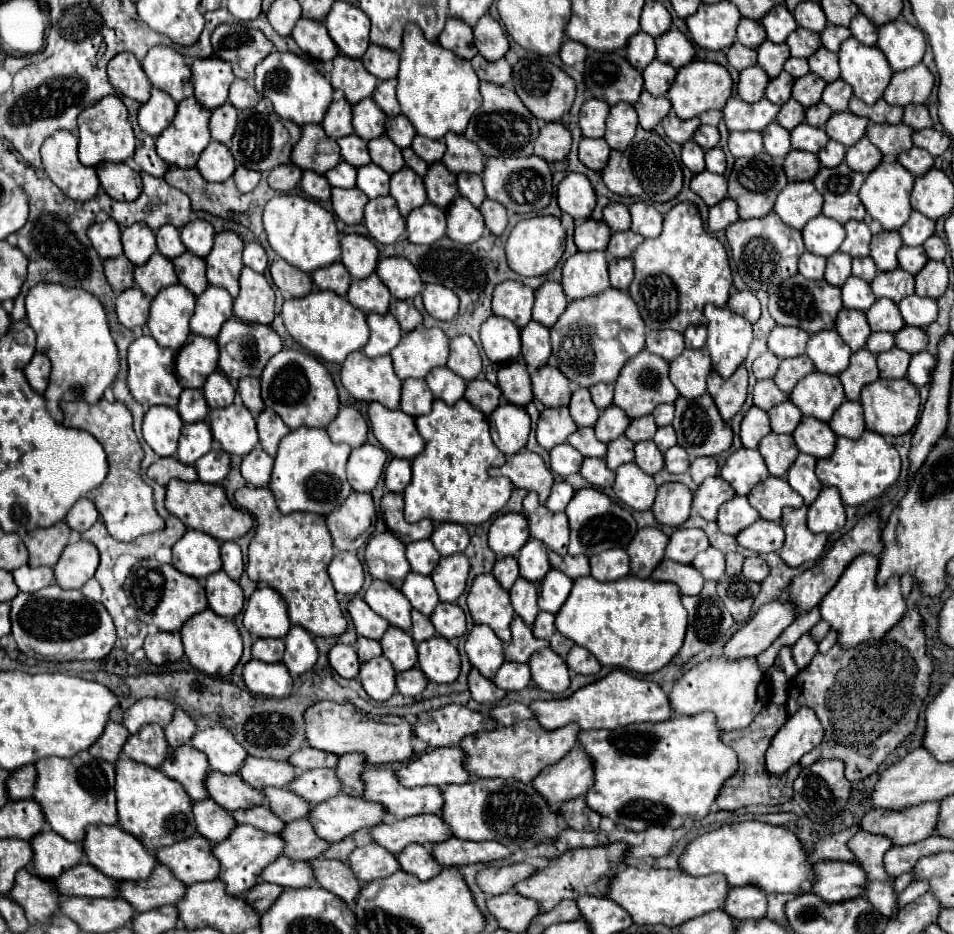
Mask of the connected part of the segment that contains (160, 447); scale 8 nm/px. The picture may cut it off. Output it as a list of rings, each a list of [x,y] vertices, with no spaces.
[[[150,407],[142,425],[146,443],[160,457],[170,457],[176,453],[180,429],[182,429],[182,419],[178,411],[170,407]]]

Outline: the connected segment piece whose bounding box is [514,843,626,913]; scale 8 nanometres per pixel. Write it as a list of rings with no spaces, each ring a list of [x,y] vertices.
[[[612,843],[612,845],[598,845],[598,847],[588,847],[588,849],[566,851],[564,855],[550,859],[548,867],[540,869],[534,875],[530,875],[528,879],[516,883],[514,891],[520,893],[522,897],[534,899],[538,903],[540,913],[550,911],[562,899],[578,899],[582,895],[604,897],[610,877],[616,873],[618,865],[622,863],[624,851],[626,851],[624,843]]]

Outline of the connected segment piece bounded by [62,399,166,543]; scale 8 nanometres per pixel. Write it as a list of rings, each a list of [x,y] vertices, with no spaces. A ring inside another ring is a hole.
[[[102,399],[96,405],[88,403],[62,403],[64,411],[64,427],[74,427],[88,431],[98,439],[98,443],[104,447],[108,455],[108,475],[104,483],[88,493],[88,499],[96,505],[100,511],[104,525],[108,533],[118,539],[118,541],[134,541],[140,535],[162,531],[164,519],[156,513],[154,509],[154,497],[152,497],[152,487],[142,481],[140,477],[140,463],[144,459],[144,451],[140,447],[140,441],[132,429],[132,415],[130,411],[120,403],[108,403]]]

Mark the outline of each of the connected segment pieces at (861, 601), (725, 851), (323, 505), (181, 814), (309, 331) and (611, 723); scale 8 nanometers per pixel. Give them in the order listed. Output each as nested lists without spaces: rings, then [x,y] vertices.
[[[860,555],[860,559],[852,561],[848,571],[838,579],[834,589],[820,601],[820,615],[826,623],[830,623],[832,631],[838,631],[836,643],[842,649],[856,647],[870,639],[882,639],[886,631],[890,631],[904,615],[906,601],[900,591],[900,579],[892,577],[884,587],[876,585],[878,557]]]
[[[760,821],[724,825],[692,839],[678,857],[678,865],[692,877],[720,873],[730,887],[752,885],[764,893],[796,893],[804,883],[812,883],[812,865],[806,861],[798,837],[786,827]]]
[[[300,427],[290,431],[278,447],[274,459],[274,471],[270,479],[270,491],[274,493],[276,505],[282,513],[308,511],[316,515],[328,515],[344,503],[352,493],[352,487],[346,479],[346,461],[352,447],[332,443],[326,429]]]
[[[122,755],[116,761],[116,809],[120,827],[134,835],[146,851],[172,845],[188,835],[196,835],[196,823],[192,819],[192,801],[184,795],[184,789],[174,779],[162,775],[162,771],[144,767]]]
[[[312,291],[300,299],[288,299],[284,301],[282,317],[288,333],[304,349],[330,363],[342,363],[348,353],[362,349],[370,337],[366,315],[356,311],[356,307],[352,307],[346,297],[336,295],[334,291]]]
[[[614,669],[604,679],[594,681],[566,699],[552,699],[552,701],[534,701],[528,705],[534,711],[536,721],[542,729],[554,731],[568,723],[576,723],[582,731],[590,729],[616,729],[630,723],[658,723],[670,719],[672,709],[668,703],[668,695],[660,689],[660,685],[652,681],[642,681],[632,677],[622,669]]]

